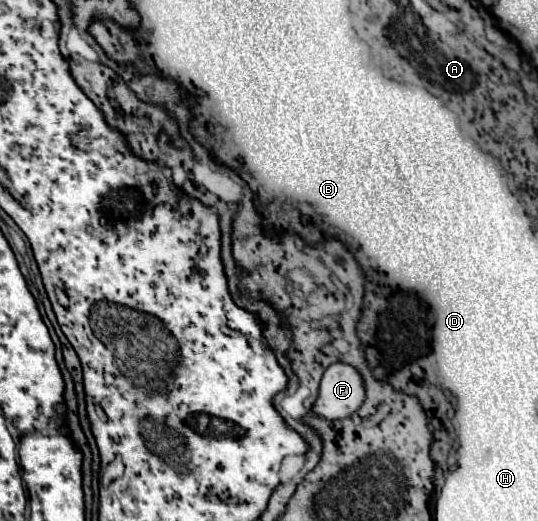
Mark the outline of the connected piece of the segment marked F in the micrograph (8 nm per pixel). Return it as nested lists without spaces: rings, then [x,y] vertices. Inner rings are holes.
[[[332,363],[322,377],[314,411],[326,419],[344,419],[352,415],[366,399],[360,371],[348,363]]]

